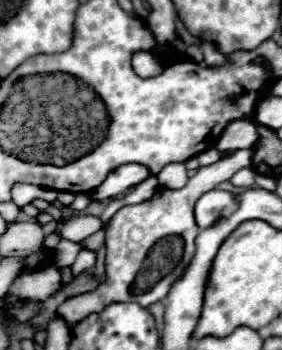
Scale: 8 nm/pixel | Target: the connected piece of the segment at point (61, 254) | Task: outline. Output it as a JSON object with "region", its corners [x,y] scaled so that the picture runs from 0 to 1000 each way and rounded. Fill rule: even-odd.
{"region":[[[213,686],[213,697],[191,714],[191,760],[227,766],[227,760],[255,760],[277,720],[298,709],[291,691],[248,691],[248,686]]]}

